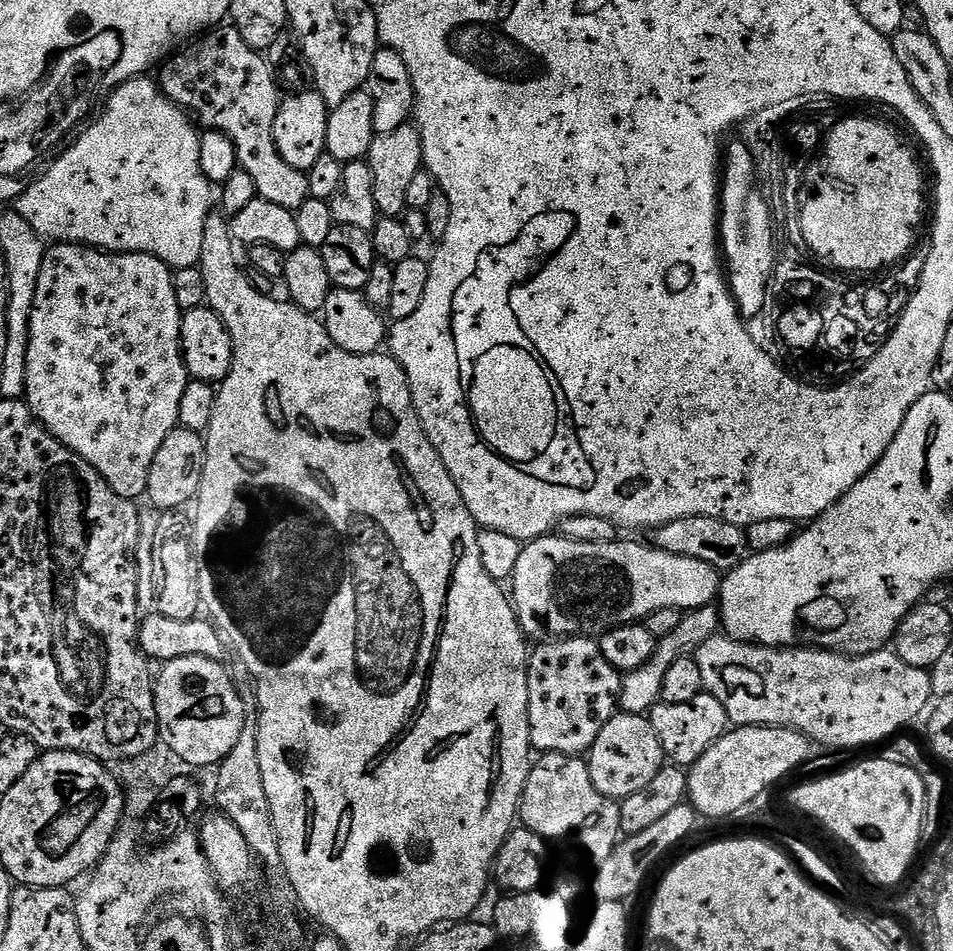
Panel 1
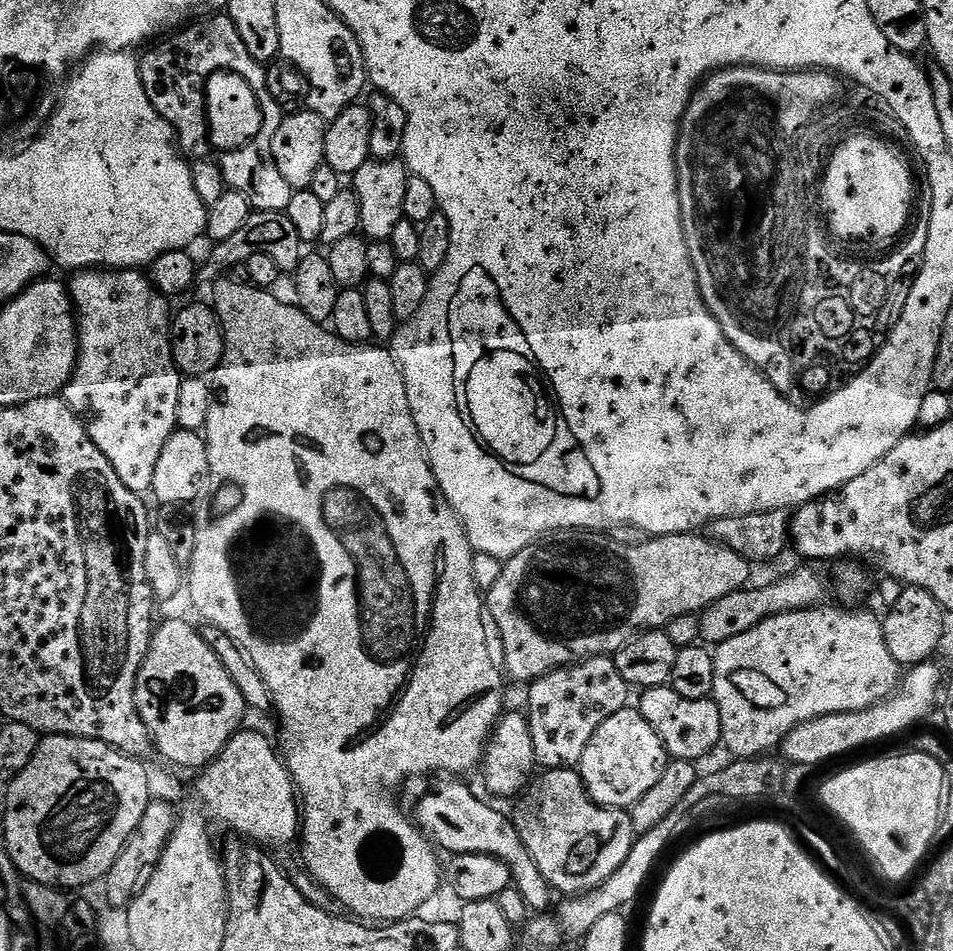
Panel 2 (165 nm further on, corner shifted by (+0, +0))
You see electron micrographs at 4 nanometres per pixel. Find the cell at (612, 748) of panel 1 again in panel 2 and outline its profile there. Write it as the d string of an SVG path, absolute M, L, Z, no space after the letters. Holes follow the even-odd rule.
M629 706L618 710L618 714L610 714L598 730L594 730L594 738L590 738L590 746L586 746L586 754L582 754L578 765L580 777L584 779L584 788L595 804L604 808L622 808L630 810L646 790L652 789L662 778L662 770L666 770L669 762L668 751L664 748L662 738L642 718L635 707Z

